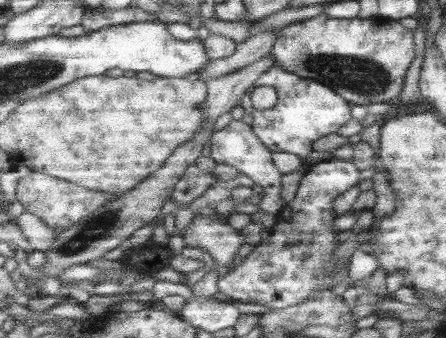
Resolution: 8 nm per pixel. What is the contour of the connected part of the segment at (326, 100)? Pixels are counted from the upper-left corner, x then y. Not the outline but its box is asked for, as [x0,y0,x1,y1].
[240,66,353,158]

